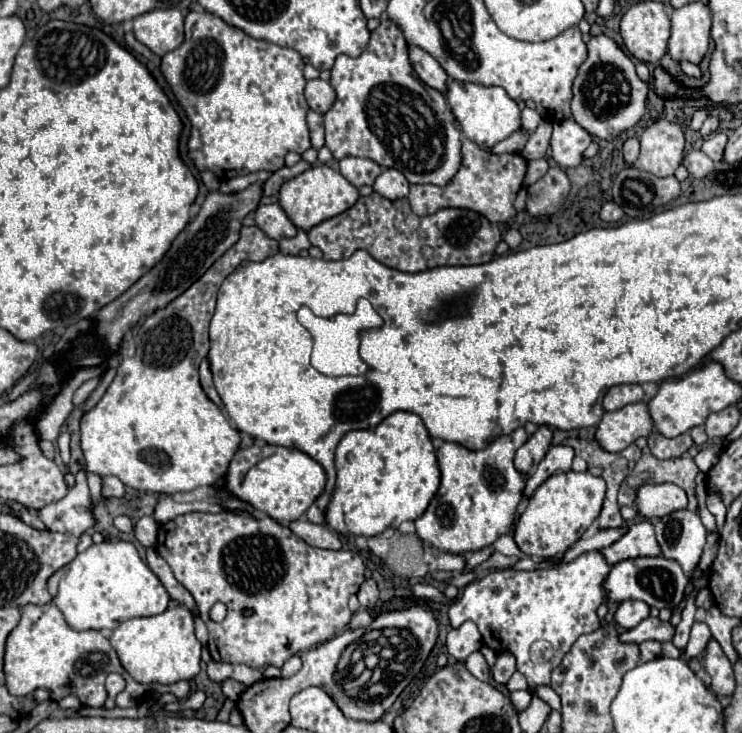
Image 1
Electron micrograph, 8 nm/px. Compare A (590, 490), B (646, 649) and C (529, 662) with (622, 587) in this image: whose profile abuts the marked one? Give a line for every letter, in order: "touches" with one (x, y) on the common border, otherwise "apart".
A: apart
B: apart
C: touches (603, 582)

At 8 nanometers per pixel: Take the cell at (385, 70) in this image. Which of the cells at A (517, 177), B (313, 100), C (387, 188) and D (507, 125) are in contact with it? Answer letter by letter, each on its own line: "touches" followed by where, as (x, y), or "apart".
A: touches (452, 176)
B: touches (335, 96)
C: touches (399, 172)
D: touches (453, 115)

